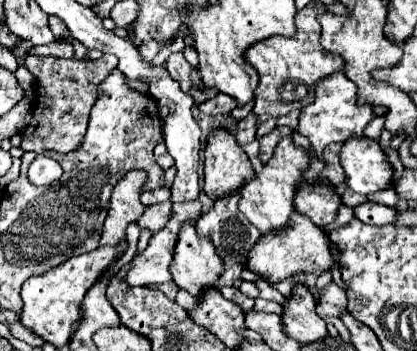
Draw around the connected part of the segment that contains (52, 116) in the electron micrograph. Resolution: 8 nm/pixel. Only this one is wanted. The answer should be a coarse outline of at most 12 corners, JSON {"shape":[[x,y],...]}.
{"shape":[[26,56],[38,98],[22,148],[68,154],[118,66]]}

